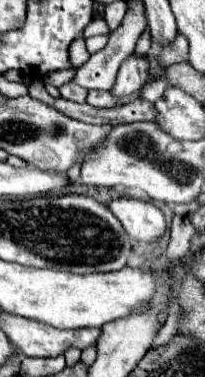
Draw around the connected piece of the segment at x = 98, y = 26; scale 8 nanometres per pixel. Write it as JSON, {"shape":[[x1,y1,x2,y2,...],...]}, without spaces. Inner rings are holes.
{"shape":[[102,18,98,20,92,20,86,28,84,28,84,38,92,38,92,36,98,36,98,34,108,34,108,26]]}

